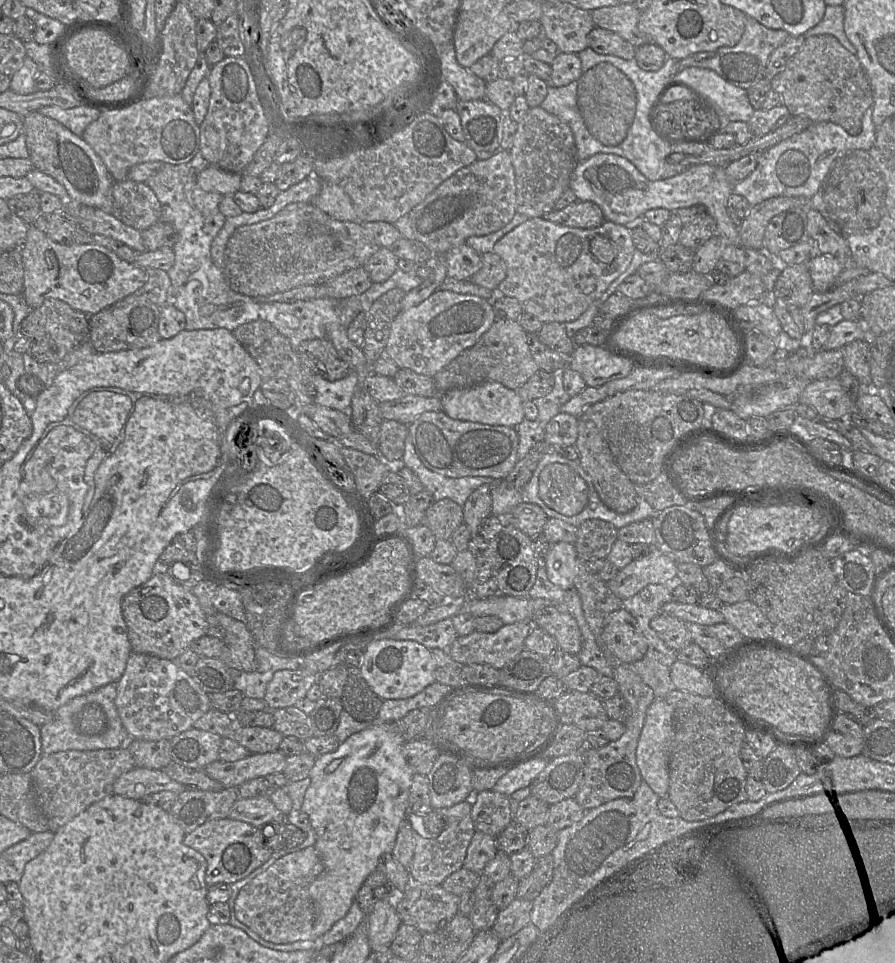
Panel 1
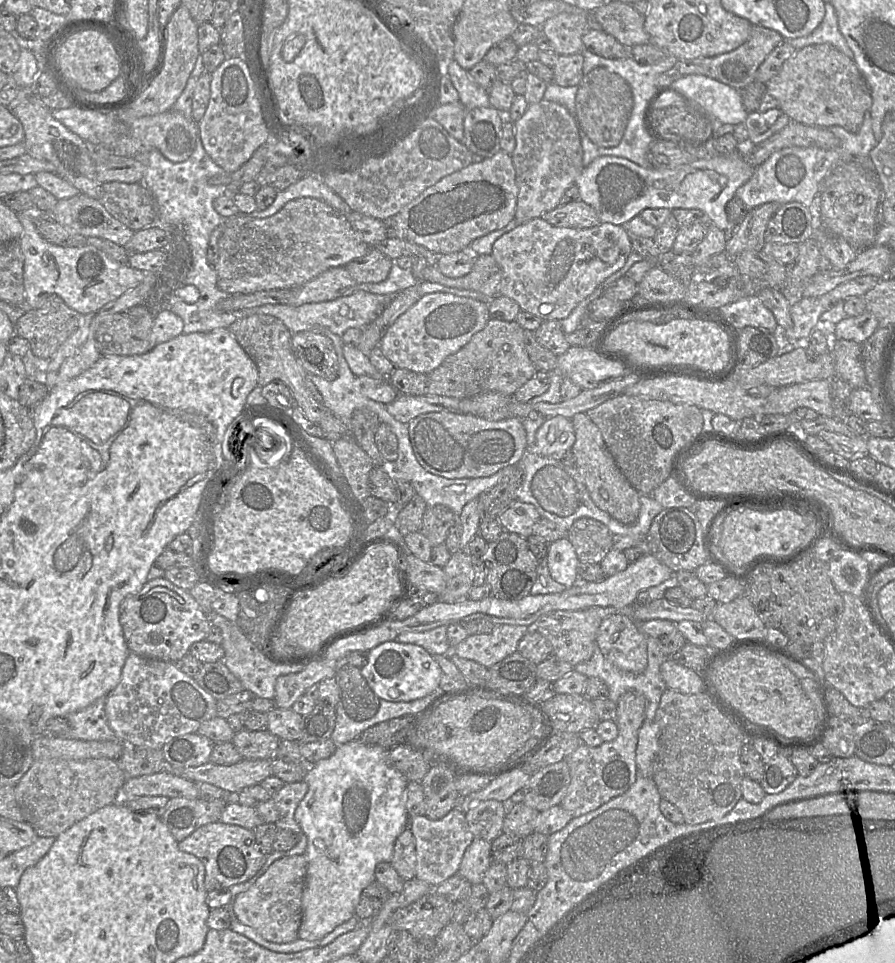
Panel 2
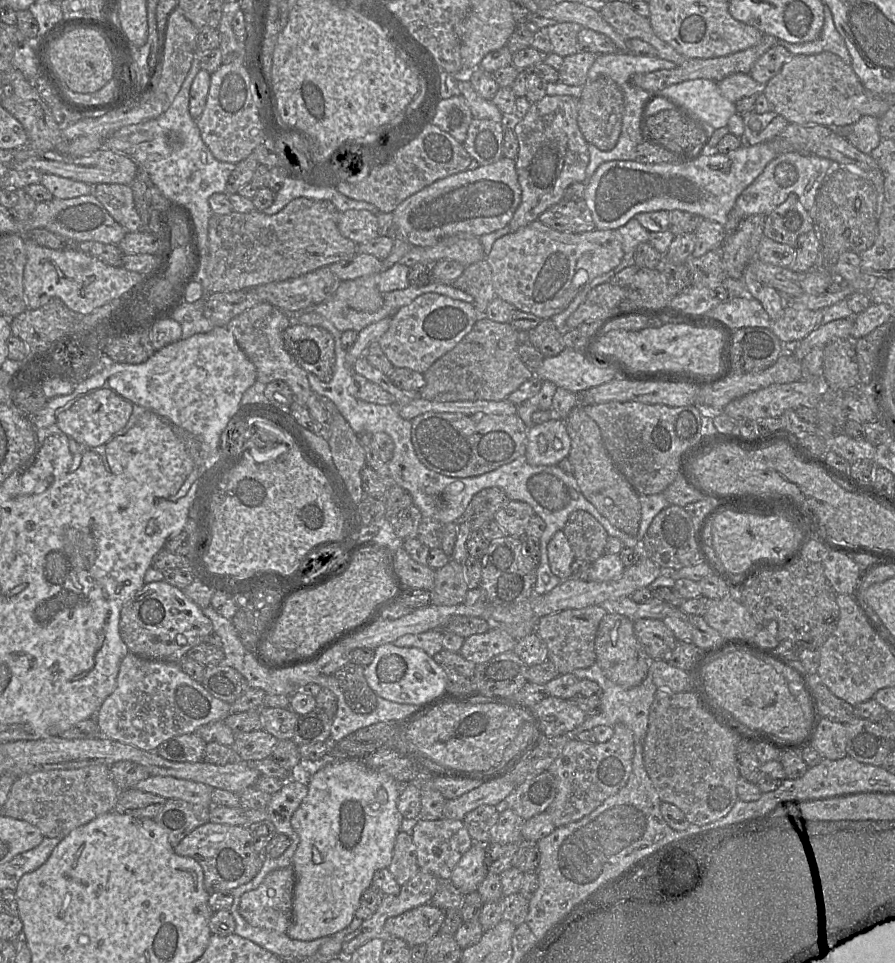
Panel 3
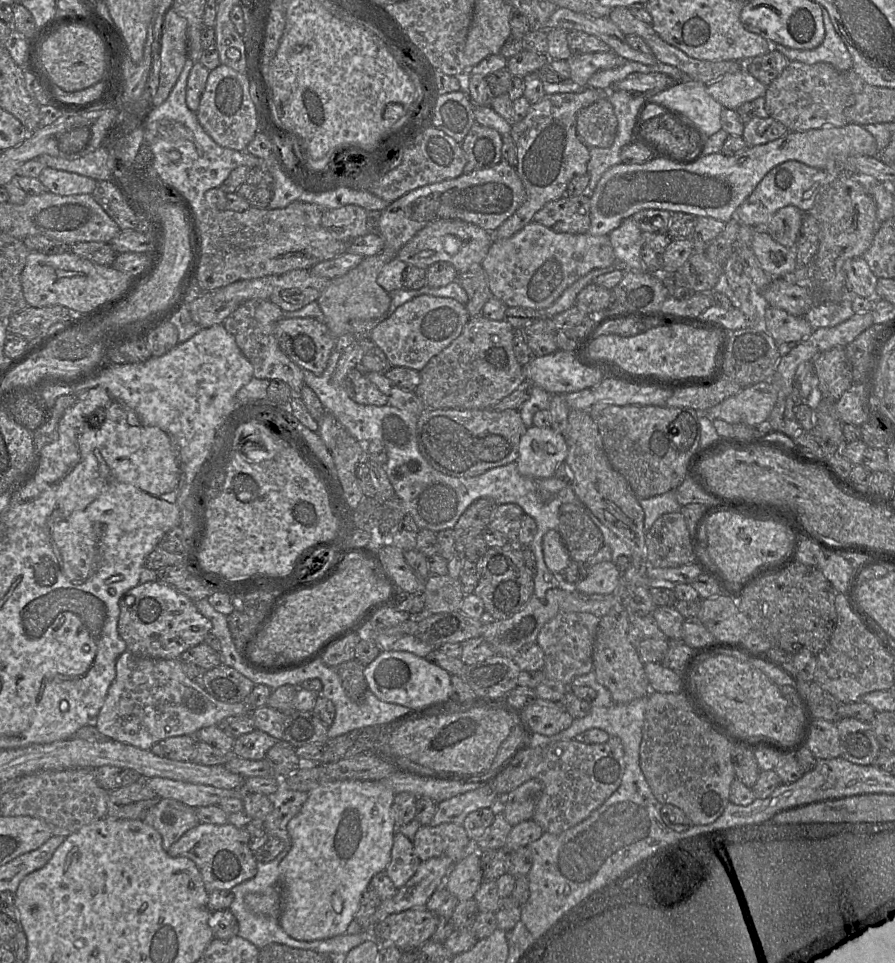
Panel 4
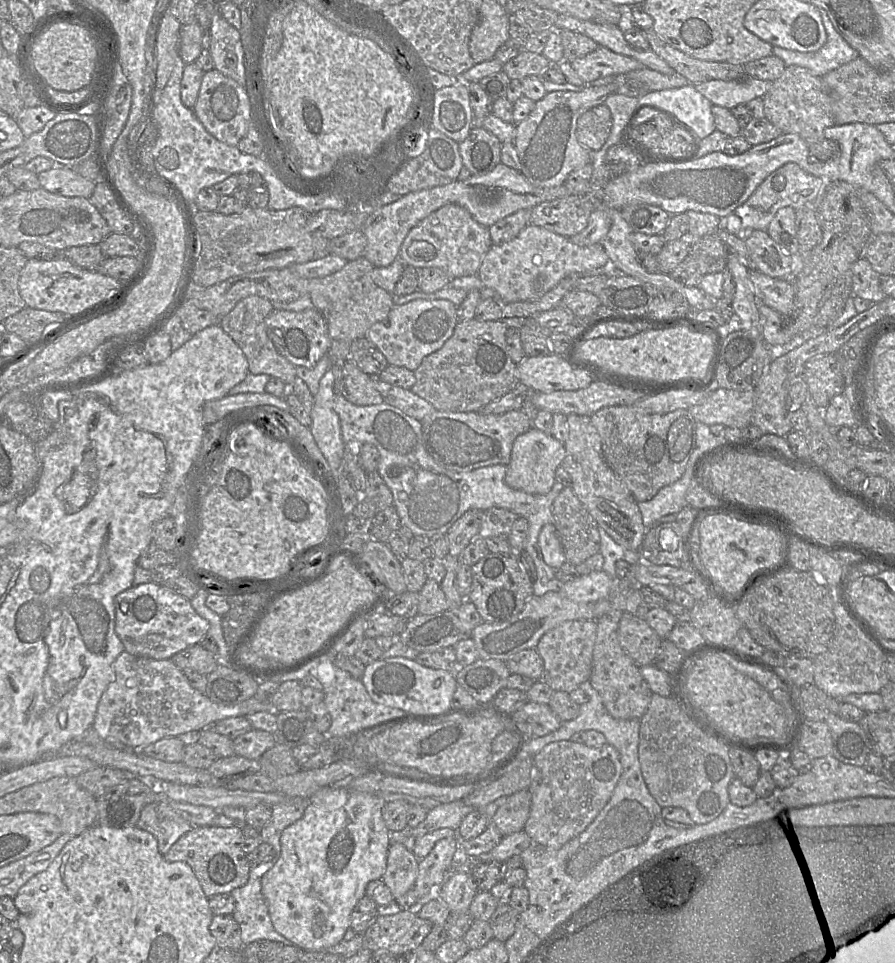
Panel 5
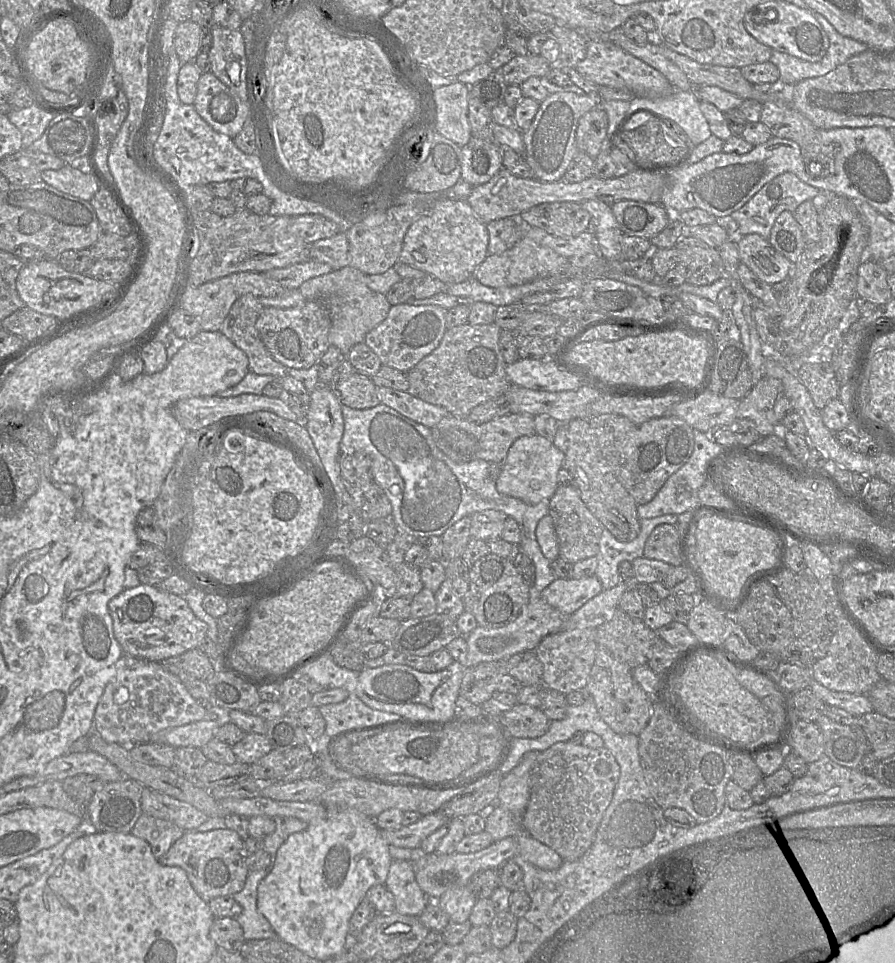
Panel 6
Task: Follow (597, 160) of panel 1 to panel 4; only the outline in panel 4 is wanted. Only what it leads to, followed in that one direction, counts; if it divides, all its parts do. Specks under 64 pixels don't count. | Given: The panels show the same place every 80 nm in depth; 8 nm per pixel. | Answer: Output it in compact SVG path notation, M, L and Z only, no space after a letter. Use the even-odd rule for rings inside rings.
M846 124L843 127L822 127L804 132L787 132L784 136L753 147L746 146L731 156L719 153L703 155L698 161L682 165L653 157L643 164L619 163L601 176L590 193L590 228L588 234L609 235L623 220L644 209L661 209L670 213L682 212L696 217L712 217L725 224L734 217L735 210L754 191L763 177L775 166L790 160L822 169L831 176L845 172L846 160L855 155L876 156L879 150L874 137L861 125Z

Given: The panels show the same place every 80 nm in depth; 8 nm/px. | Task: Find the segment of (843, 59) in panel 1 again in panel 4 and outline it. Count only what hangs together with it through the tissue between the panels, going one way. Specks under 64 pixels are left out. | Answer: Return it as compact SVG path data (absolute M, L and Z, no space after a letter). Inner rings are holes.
M789 62L765 92L765 109L769 116L782 123L788 132L804 132L822 127L843 127L847 124L844 110L852 104L852 91L846 74L828 63Z

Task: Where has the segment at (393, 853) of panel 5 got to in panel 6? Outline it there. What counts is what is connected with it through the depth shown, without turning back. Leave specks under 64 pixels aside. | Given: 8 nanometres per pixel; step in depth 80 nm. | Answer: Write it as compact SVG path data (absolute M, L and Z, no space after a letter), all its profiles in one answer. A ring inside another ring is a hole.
M393 860L384 885L394 895L395 911L399 914L419 917L429 903L416 881L410 861Z

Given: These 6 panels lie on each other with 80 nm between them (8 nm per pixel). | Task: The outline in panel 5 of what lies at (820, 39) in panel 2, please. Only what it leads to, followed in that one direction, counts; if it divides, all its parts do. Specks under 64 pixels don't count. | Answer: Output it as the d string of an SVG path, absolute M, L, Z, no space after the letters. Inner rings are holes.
M819 9L826 32L825 44L814 52L799 52L773 46L772 55L779 57L785 66L800 66L811 74L822 77L828 72L854 60L859 56L845 39L834 29L826 11Z

